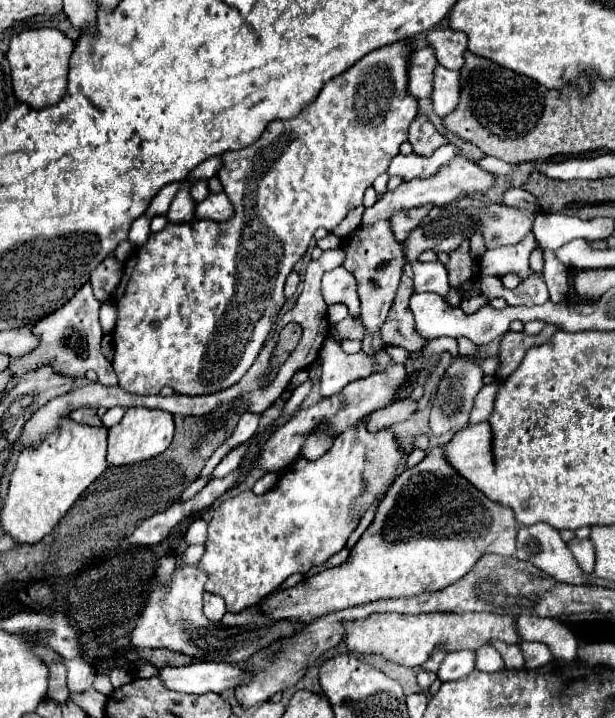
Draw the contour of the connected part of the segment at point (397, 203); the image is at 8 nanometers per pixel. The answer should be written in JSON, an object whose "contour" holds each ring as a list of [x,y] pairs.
{"contour":[[[454,158],[452,162],[448,162],[446,166],[442,166],[436,174],[428,176],[428,178],[416,178],[416,180],[410,180],[410,182],[404,182],[402,186],[398,186],[398,190],[394,192],[386,192],[386,196],[376,202],[374,206],[370,206],[366,212],[364,212],[364,218],[362,218],[362,224],[360,226],[370,226],[372,222],[378,222],[378,220],[388,220],[396,210],[402,210],[404,206],[420,206],[420,204],[434,204],[434,206],[444,206],[448,202],[456,202],[460,200],[462,196],[470,194],[470,192],[486,192],[488,188],[494,186],[494,176],[484,172],[478,164],[474,162],[468,162],[464,158]]]}

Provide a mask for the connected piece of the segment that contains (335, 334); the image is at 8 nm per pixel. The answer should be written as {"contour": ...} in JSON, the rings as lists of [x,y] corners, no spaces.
{"contour":[[[348,316],[348,318],[344,318],[342,322],[336,324],[336,328],[330,332],[330,336],[336,342],[342,342],[342,340],[362,340],[364,326],[362,326],[360,320],[354,320],[352,316]]]}

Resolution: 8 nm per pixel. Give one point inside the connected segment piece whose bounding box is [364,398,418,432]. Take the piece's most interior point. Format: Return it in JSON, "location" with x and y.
{"location":[399,411]}

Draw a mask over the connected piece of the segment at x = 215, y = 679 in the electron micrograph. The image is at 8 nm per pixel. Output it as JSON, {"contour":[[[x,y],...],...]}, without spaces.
{"contour":[[[192,662],[188,666],[164,666],[158,672],[164,686],[176,692],[206,694],[224,692],[236,688],[240,682],[248,682],[248,674],[236,664],[224,662]]]}

